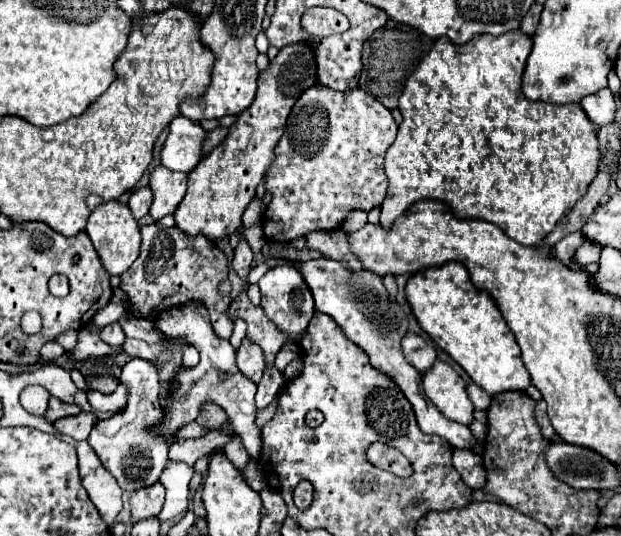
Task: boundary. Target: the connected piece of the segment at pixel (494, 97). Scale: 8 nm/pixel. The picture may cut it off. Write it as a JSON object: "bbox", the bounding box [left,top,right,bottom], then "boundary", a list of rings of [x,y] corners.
{"bbox":[379,31,601,247],"boundary":[[[509,31],[507,35],[499,35],[499,37],[483,35],[483,37],[471,39],[471,43],[467,43],[467,45],[455,45],[449,39],[435,41],[433,49],[425,55],[425,59],[419,63],[419,67],[407,79],[403,93],[399,97],[399,109],[403,115],[403,123],[399,125],[395,143],[389,147],[389,151],[385,155],[385,173],[389,179],[389,189],[387,189],[387,197],[381,205],[381,221],[379,221],[381,227],[391,229],[393,221],[399,215],[403,215],[413,203],[433,199],[433,201],[445,203],[453,211],[453,215],[461,215],[461,219],[483,219],[483,221],[495,223],[513,241],[517,241],[525,247],[535,247],[539,241],[543,241],[553,231],[557,221],[563,215],[567,215],[573,209],[573,205],[587,193],[591,181],[595,179],[595,175],[599,171],[599,159],[601,159],[595,127],[593,127],[593,123],[589,123],[589,119],[585,119],[585,113],[581,111],[579,103],[561,107],[561,105],[525,99],[525,95],[521,93],[521,75],[523,75],[525,61],[527,61],[529,53],[531,53],[531,37],[527,37],[521,31]]]}

